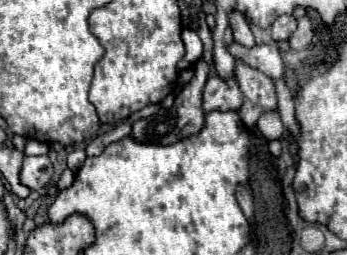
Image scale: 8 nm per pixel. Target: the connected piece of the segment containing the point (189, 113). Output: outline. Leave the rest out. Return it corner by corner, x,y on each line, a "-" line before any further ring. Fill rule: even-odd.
198,59
198,63
194,65
194,77
192,77
190,83
180,91
180,95
176,97
174,105
172,105
160,119
154,119
154,115
152,115
152,117
146,117
146,119
140,119
140,121
134,123
134,127
132,127
134,139
138,139
138,141
142,141
142,143
170,145
170,143
176,143
176,141
188,137
190,133
202,131
202,127
204,127
202,93
204,93
204,85
206,85
208,73
210,73
210,65
208,65
204,59

